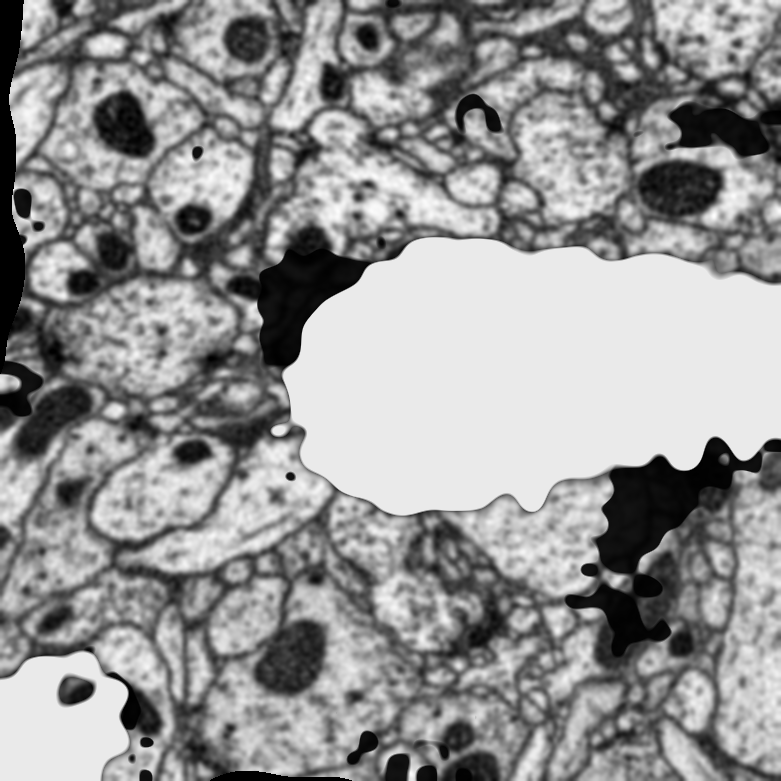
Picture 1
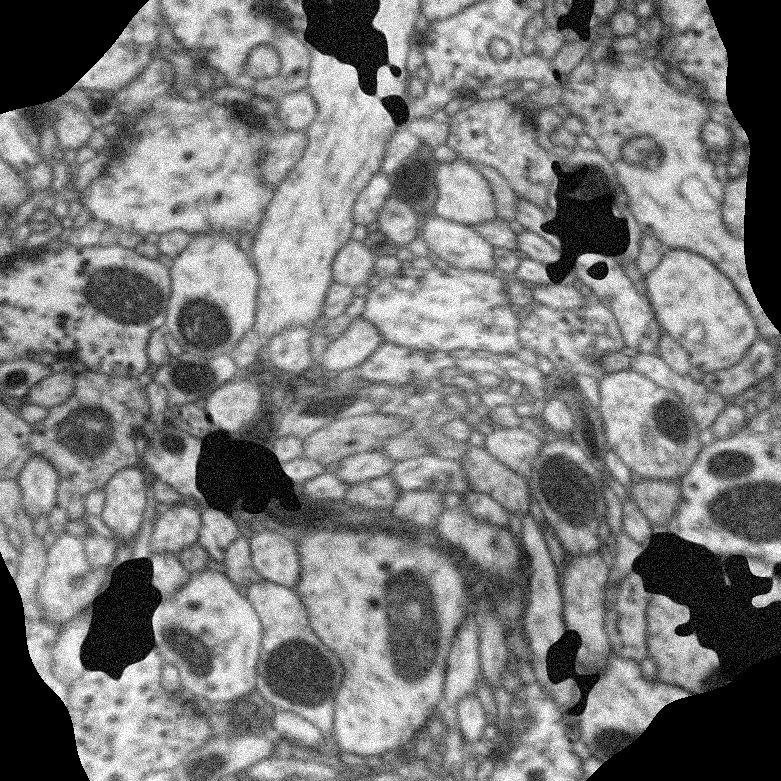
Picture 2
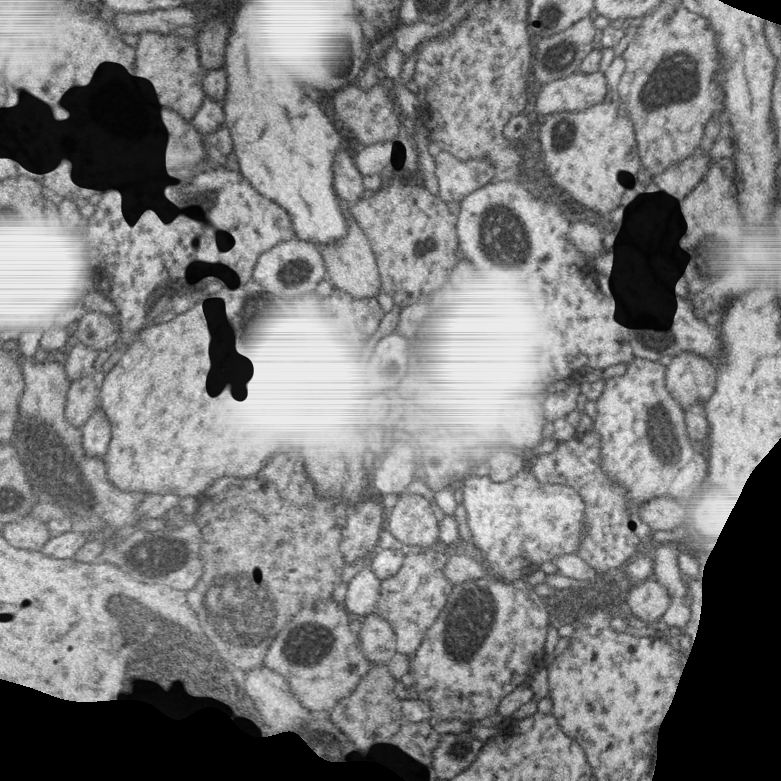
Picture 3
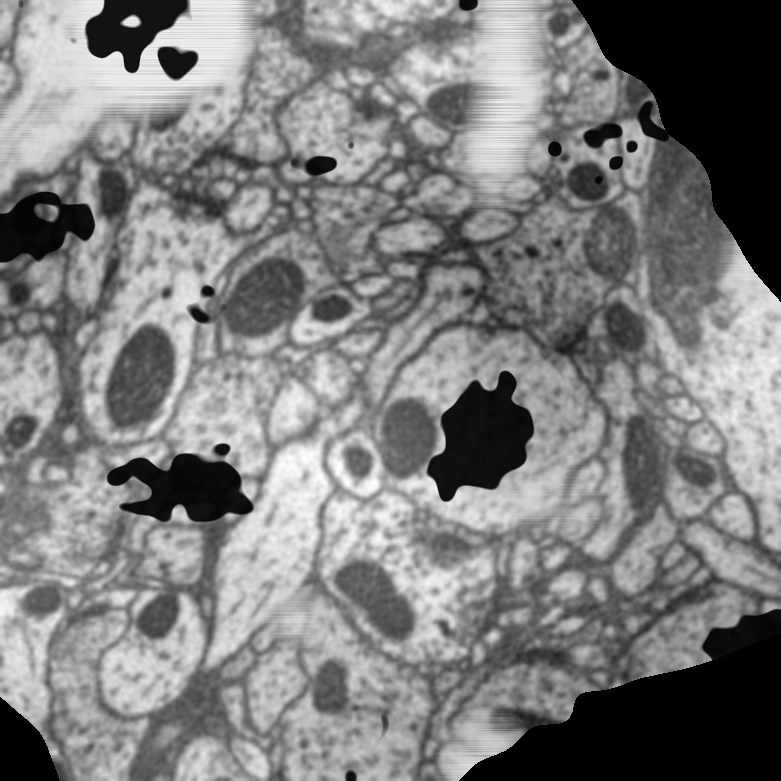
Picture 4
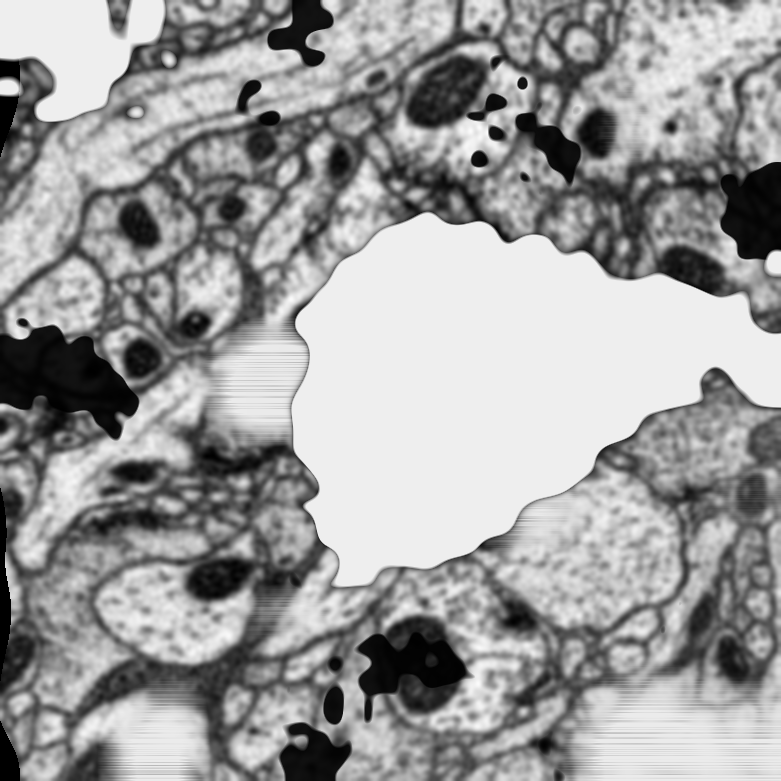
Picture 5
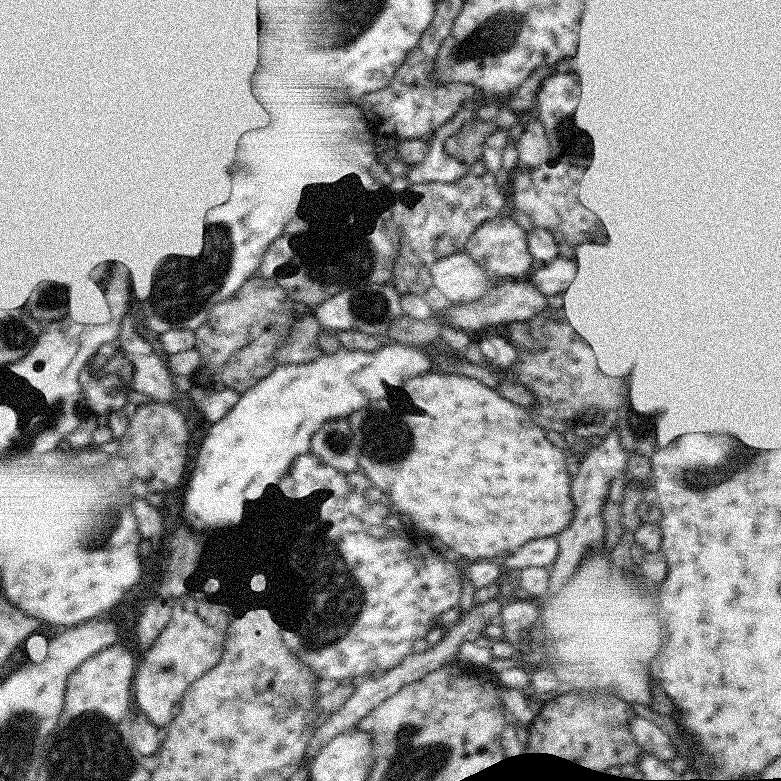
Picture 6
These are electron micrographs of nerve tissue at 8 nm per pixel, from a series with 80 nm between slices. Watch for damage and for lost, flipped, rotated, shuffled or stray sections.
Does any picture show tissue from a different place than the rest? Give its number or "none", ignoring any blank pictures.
2

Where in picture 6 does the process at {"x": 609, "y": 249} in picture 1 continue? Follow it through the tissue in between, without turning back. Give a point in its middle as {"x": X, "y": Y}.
{"x": 499, "y": 246}

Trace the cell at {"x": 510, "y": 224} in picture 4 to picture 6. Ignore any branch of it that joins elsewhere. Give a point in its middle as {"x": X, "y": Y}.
{"x": 520, "y": 301}

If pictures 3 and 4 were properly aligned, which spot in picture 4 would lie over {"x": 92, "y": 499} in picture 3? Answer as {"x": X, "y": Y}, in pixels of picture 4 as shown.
{"x": 633, "y": 423}

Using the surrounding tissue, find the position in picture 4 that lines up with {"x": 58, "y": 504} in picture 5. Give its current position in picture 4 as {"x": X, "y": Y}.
{"x": 21, "y": 647}

